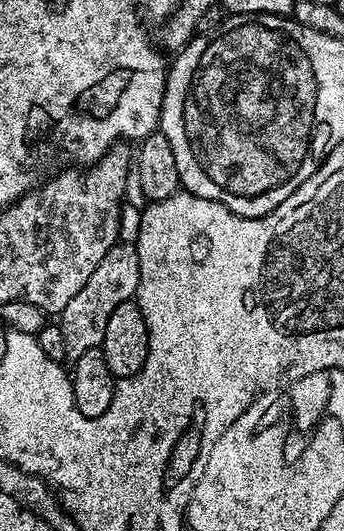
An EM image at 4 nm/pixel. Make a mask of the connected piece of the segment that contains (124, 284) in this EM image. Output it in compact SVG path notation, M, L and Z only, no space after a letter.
M118 243L103 255L99 267L95 267L91 279L83 283L83 291L67 303L65 310L59 314L59 324L63 331L63 339L67 343L67 358L70 362L79 359L83 351L101 346L107 331L107 319L111 319L111 311L119 307L119 303L134 300L139 283L139 255L136 244Z

